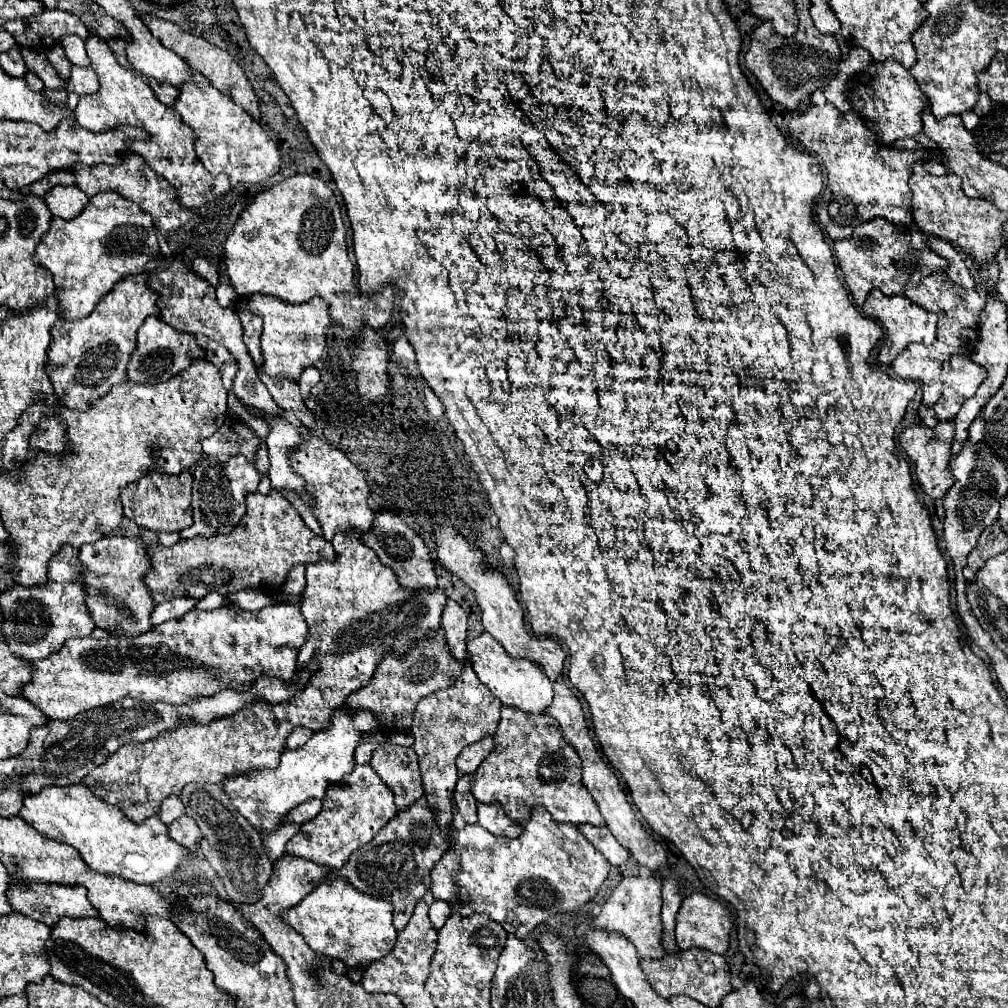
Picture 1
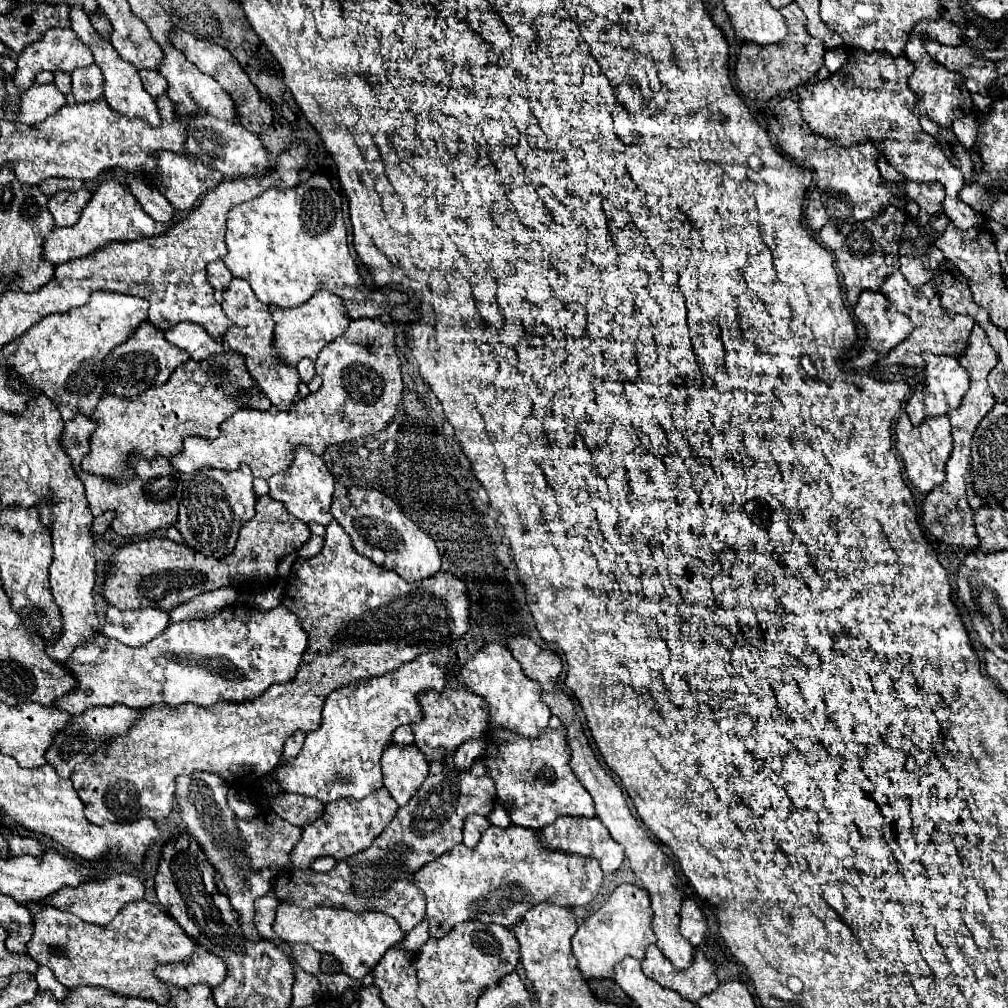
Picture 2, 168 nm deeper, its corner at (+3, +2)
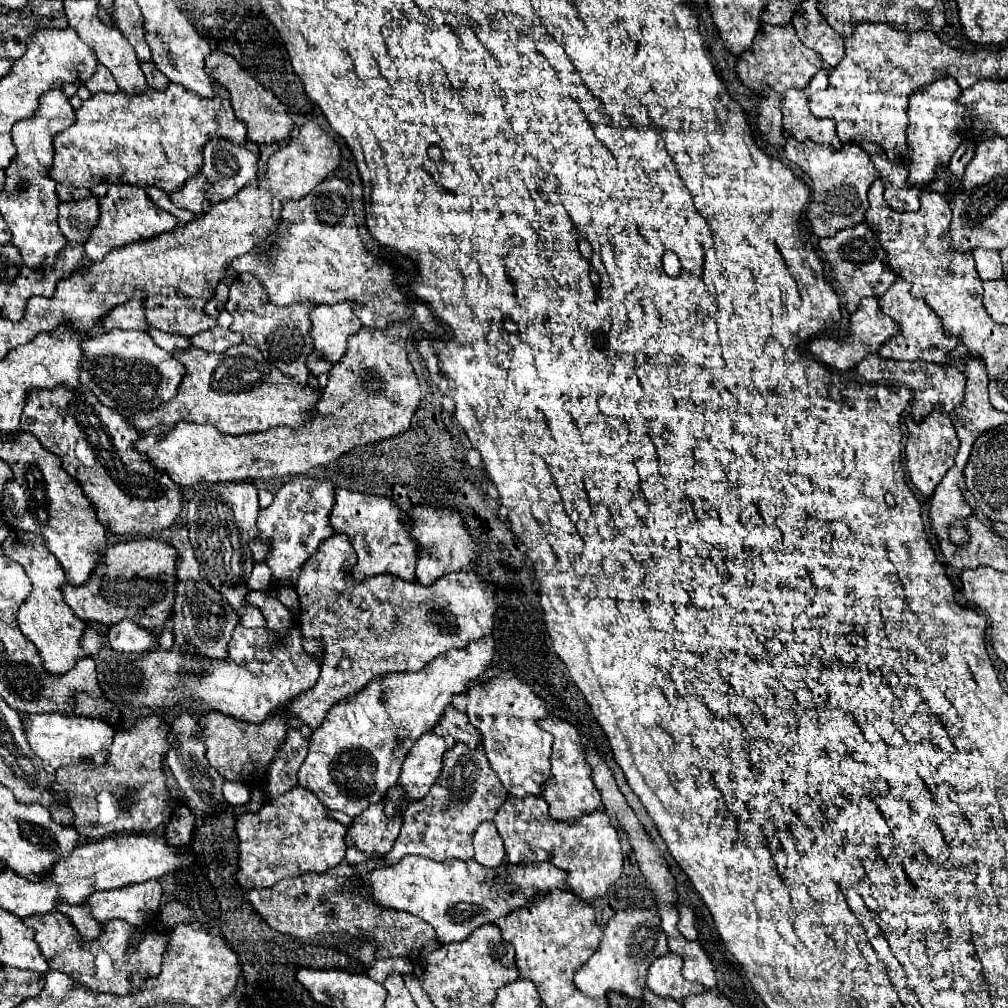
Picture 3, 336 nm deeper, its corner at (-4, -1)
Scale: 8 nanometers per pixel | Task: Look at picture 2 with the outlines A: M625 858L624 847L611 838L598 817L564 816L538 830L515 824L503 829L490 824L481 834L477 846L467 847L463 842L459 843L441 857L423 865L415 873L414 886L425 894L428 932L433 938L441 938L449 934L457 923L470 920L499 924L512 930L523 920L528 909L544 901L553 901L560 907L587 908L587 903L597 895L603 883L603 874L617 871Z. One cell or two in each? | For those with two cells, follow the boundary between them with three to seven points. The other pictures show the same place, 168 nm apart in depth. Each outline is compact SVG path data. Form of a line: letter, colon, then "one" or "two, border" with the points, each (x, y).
A: two, border (539, 829), (539, 838), (544, 846), (593, 857), (603, 873)

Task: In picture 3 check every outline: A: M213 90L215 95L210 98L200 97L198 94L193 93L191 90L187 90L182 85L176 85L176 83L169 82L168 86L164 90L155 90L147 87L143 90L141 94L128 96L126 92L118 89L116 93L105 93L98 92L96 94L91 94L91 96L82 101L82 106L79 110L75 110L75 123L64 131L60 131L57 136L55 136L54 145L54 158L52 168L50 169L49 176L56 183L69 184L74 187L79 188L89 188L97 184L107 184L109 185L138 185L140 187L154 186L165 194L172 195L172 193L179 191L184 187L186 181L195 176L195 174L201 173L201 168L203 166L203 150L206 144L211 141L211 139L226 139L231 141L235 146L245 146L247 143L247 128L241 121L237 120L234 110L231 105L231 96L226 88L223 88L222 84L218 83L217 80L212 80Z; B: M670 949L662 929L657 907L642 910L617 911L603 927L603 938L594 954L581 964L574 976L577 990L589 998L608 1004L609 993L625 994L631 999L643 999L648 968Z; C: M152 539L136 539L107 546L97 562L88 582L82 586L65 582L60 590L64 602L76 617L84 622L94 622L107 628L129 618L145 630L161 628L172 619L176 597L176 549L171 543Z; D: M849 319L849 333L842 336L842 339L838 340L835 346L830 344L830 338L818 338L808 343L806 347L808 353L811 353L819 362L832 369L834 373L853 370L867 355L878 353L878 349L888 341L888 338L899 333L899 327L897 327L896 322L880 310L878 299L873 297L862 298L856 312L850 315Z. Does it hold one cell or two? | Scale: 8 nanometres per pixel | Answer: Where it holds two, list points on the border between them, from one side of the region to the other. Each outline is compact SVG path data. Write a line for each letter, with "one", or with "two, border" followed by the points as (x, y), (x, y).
A: one
B: one
C: one
D: one

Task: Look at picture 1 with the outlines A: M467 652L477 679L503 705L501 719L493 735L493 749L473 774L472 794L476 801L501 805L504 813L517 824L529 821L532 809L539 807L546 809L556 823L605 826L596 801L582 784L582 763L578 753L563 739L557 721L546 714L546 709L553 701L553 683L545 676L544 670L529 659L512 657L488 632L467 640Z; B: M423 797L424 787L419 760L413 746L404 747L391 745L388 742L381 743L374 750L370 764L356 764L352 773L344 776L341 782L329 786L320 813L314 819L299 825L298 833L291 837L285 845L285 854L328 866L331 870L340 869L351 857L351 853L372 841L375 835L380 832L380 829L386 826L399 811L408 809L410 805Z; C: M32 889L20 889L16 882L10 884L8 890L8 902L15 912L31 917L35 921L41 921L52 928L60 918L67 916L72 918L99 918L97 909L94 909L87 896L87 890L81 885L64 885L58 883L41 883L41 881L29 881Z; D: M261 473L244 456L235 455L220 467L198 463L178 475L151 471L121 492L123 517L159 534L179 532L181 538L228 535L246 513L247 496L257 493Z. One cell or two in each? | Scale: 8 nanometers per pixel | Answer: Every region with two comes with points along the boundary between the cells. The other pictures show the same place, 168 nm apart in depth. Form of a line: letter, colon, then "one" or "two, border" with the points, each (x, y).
A: two, border (503, 706), (512, 706), (530, 714), (545, 712)
B: two, border (370, 764), (369, 766), (390, 789), (395, 806), (399, 810)
C: one
D: two, border (190, 471), (192, 476), (190, 489), (192, 521), (190, 525), (179, 532)

